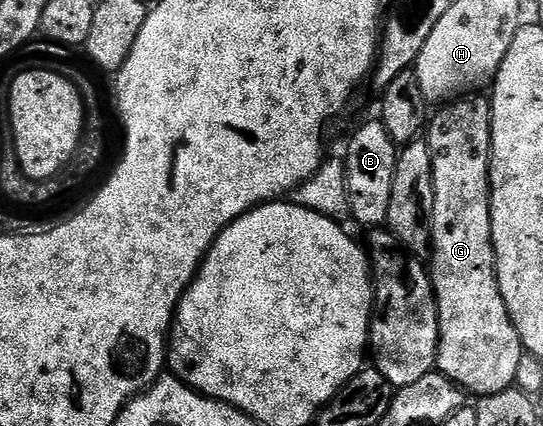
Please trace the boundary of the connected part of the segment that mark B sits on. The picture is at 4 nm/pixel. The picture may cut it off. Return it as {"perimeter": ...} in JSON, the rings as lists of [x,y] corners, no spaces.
{"perimeter":[[[374,118],[362,124],[350,136],[346,144],[347,206],[349,219],[363,224],[366,230],[378,230],[388,218],[388,202],[392,202],[392,182],[396,174],[399,145],[384,130],[381,119]]]}

